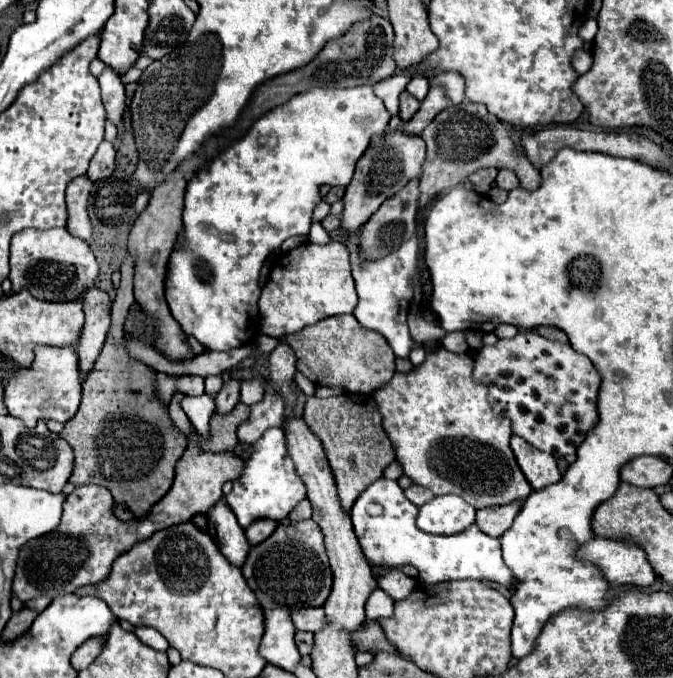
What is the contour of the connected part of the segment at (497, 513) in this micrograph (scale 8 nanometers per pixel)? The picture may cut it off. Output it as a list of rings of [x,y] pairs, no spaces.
[[[512,502],[506,506],[478,510],[476,512],[476,524],[484,534],[488,534],[492,538],[500,538],[512,526],[512,520],[518,514],[520,506],[522,506],[522,502]]]

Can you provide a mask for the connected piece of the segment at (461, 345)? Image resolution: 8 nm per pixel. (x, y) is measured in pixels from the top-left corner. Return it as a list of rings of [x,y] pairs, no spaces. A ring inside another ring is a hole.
[[[450,332],[444,340],[442,340],[442,346],[454,354],[462,354],[462,352],[468,352],[468,344],[464,340],[464,334],[462,332]]]

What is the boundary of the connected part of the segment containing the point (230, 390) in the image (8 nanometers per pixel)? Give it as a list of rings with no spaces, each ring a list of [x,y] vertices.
[[[230,380],[222,386],[220,394],[216,396],[216,412],[218,414],[230,414],[240,398],[240,384],[236,380]]]

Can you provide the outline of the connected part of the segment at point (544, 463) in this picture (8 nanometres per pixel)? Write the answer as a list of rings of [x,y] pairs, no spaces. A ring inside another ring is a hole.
[[[512,436],[510,446],[514,450],[514,456],[518,460],[520,470],[524,472],[526,480],[530,482],[530,486],[534,490],[542,490],[542,488],[546,488],[562,478],[554,456],[536,450],[528,442],[524,442],[520,436]]]

